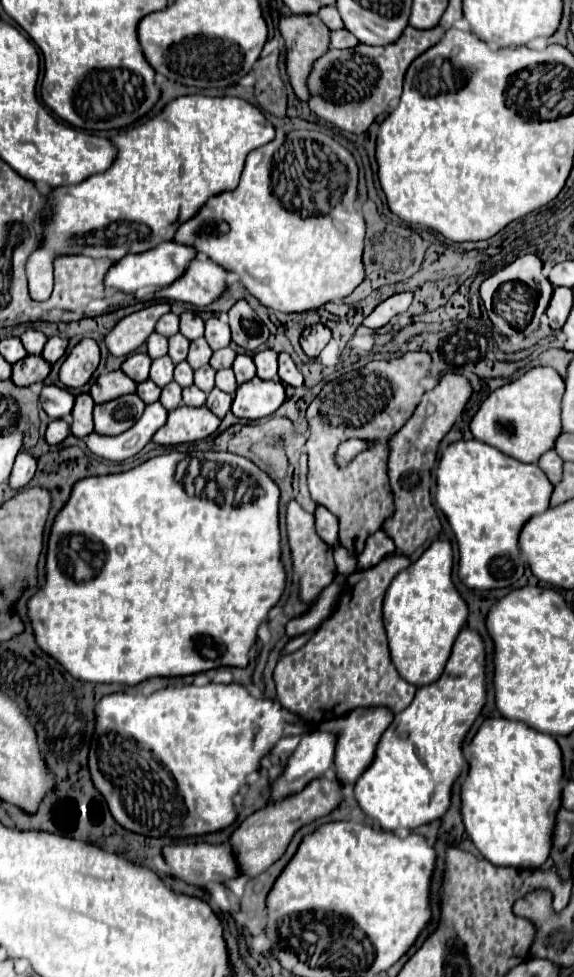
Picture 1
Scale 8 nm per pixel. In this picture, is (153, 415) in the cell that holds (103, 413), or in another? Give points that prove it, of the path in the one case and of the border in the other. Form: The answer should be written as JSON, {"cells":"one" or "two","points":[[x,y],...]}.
{"cells":"two","points":[[94,431],[106,436],[117,436],[122,434],[122,432],[127,432],[140,420],[147,405]]}

